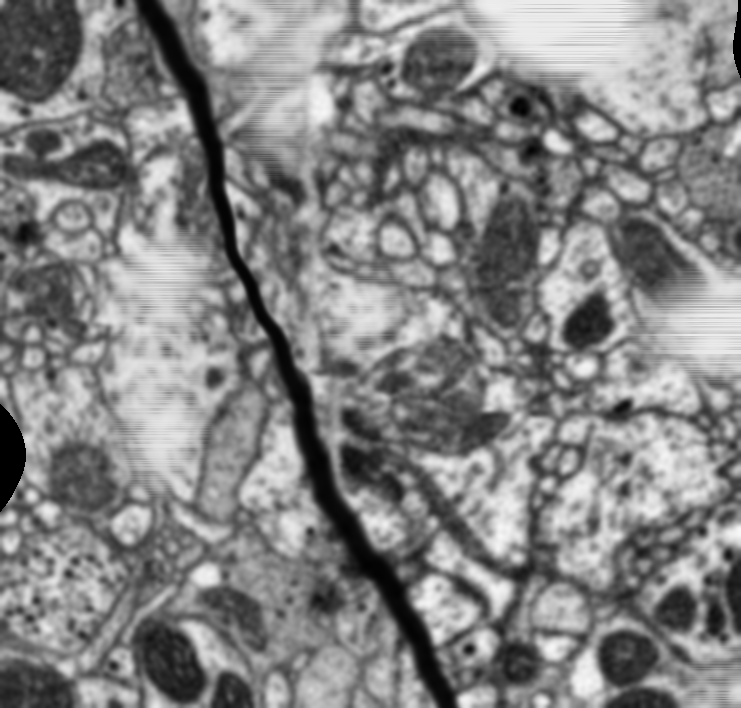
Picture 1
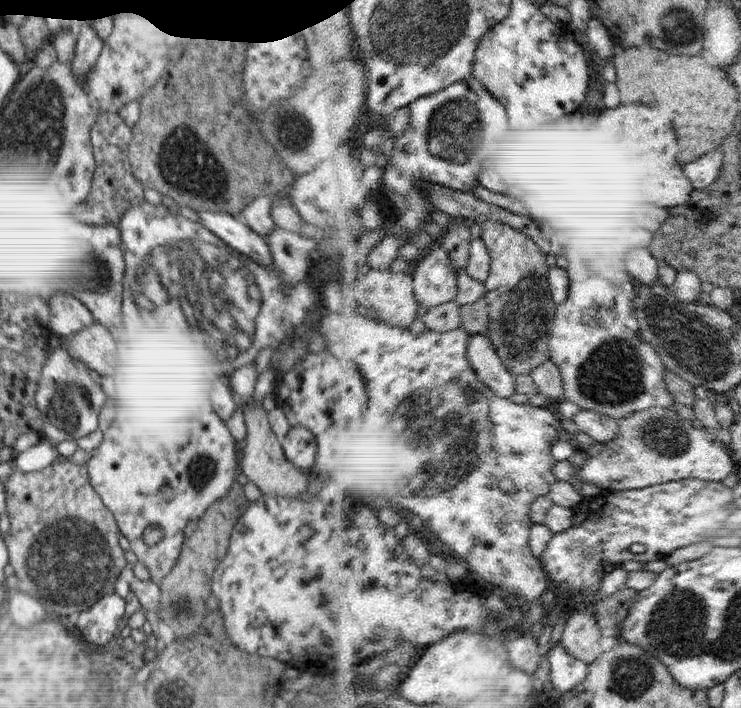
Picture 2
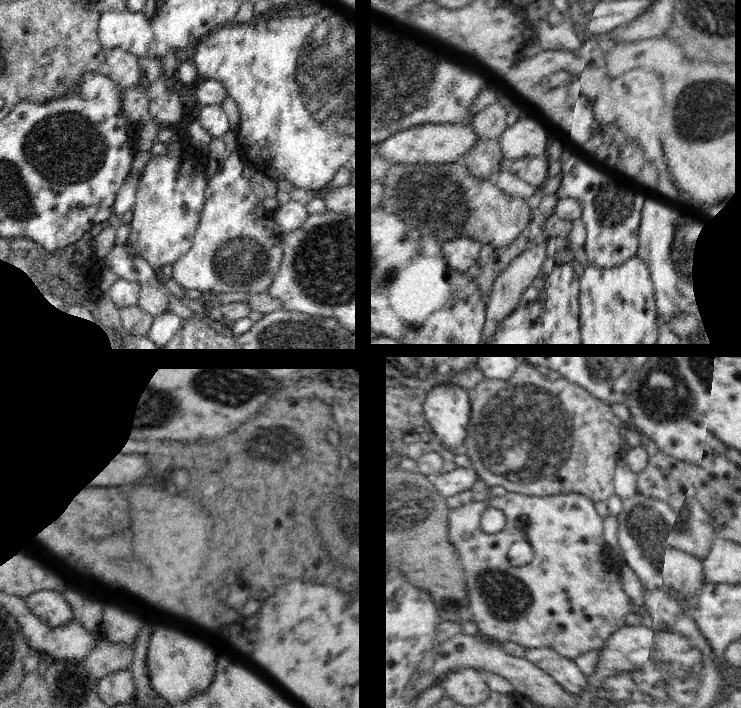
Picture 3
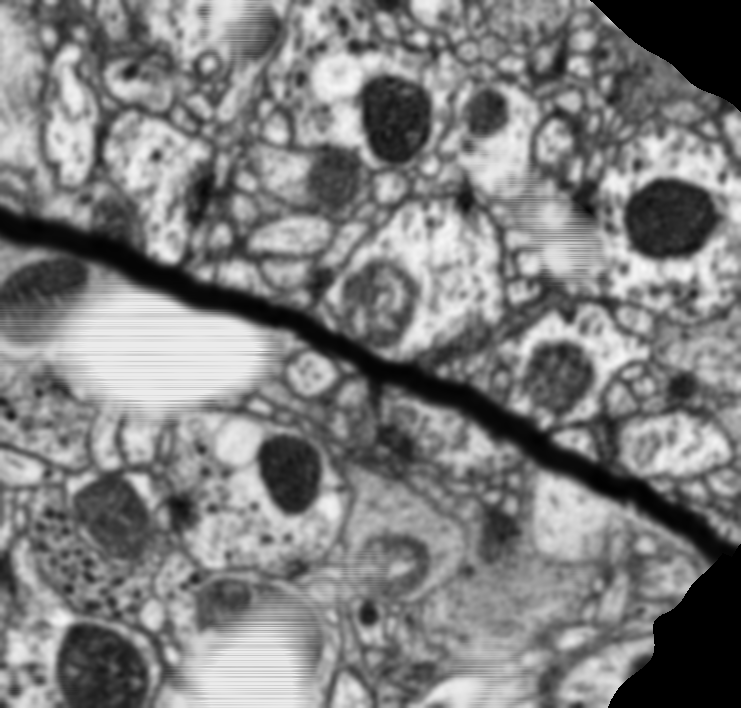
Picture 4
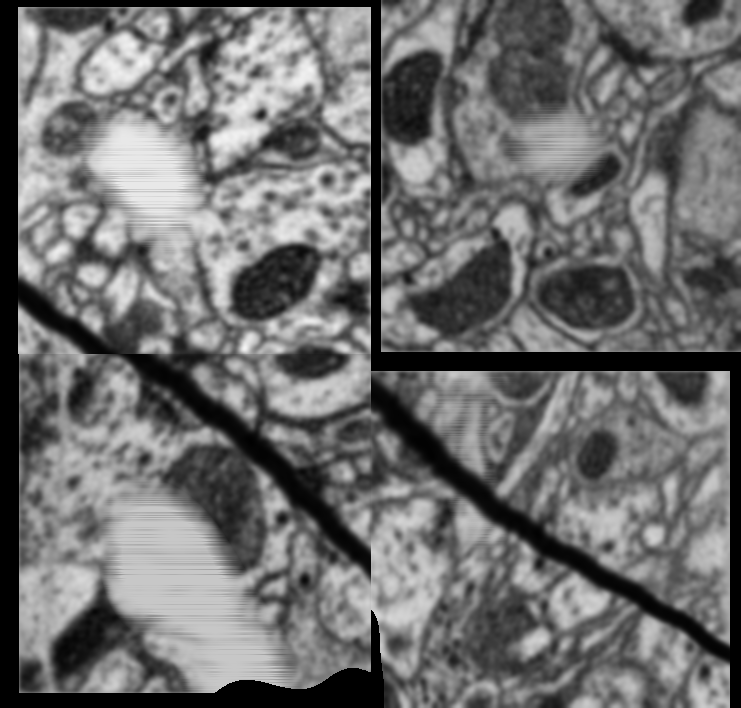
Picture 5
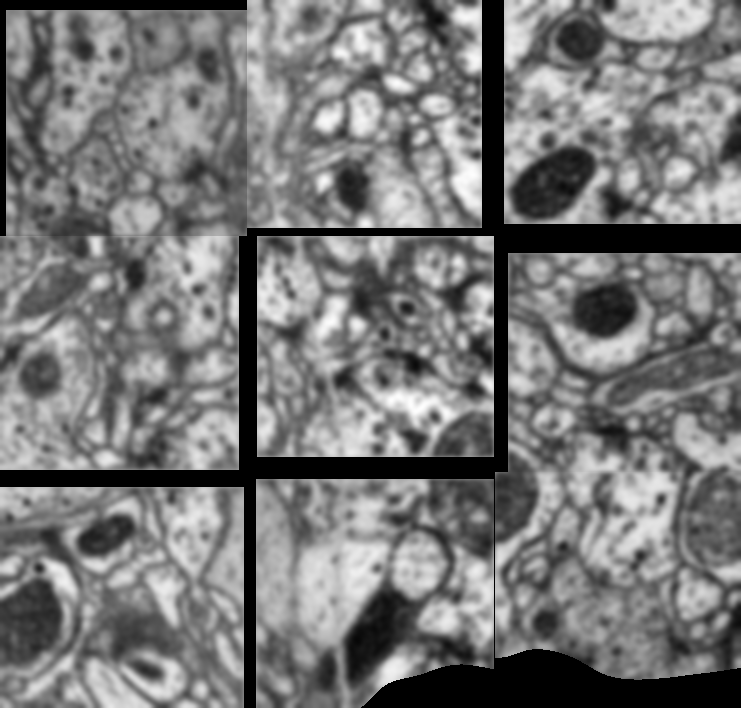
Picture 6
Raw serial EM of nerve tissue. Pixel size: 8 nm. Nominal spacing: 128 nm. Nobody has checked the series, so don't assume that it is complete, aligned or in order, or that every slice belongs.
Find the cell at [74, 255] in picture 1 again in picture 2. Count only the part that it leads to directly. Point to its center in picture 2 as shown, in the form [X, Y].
[96, 350]

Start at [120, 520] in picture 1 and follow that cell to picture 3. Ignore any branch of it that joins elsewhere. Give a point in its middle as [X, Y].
[447, 410]

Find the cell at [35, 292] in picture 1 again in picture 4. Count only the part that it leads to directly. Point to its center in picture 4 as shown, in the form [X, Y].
[117, 515]

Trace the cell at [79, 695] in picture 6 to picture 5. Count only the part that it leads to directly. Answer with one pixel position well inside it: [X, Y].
[499, 344]

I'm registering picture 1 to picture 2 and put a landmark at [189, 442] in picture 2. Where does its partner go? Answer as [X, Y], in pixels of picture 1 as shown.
[206, 349]

